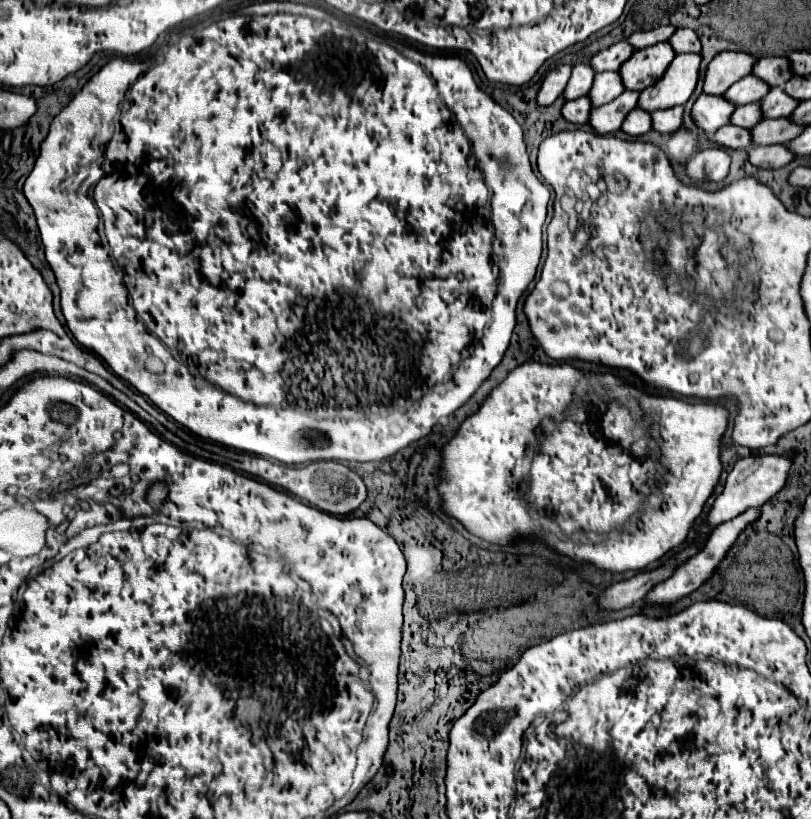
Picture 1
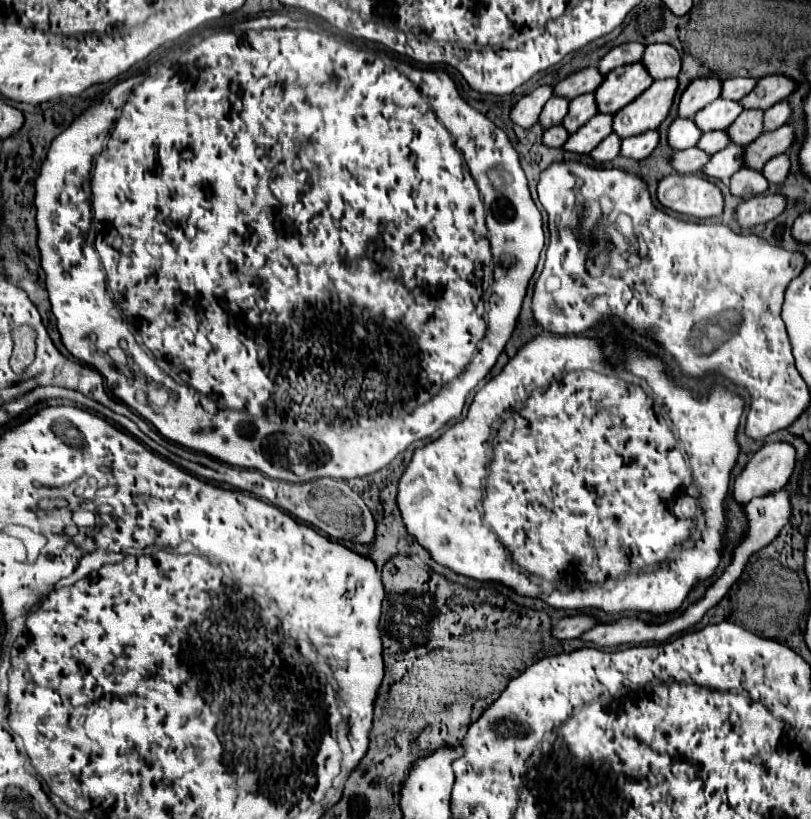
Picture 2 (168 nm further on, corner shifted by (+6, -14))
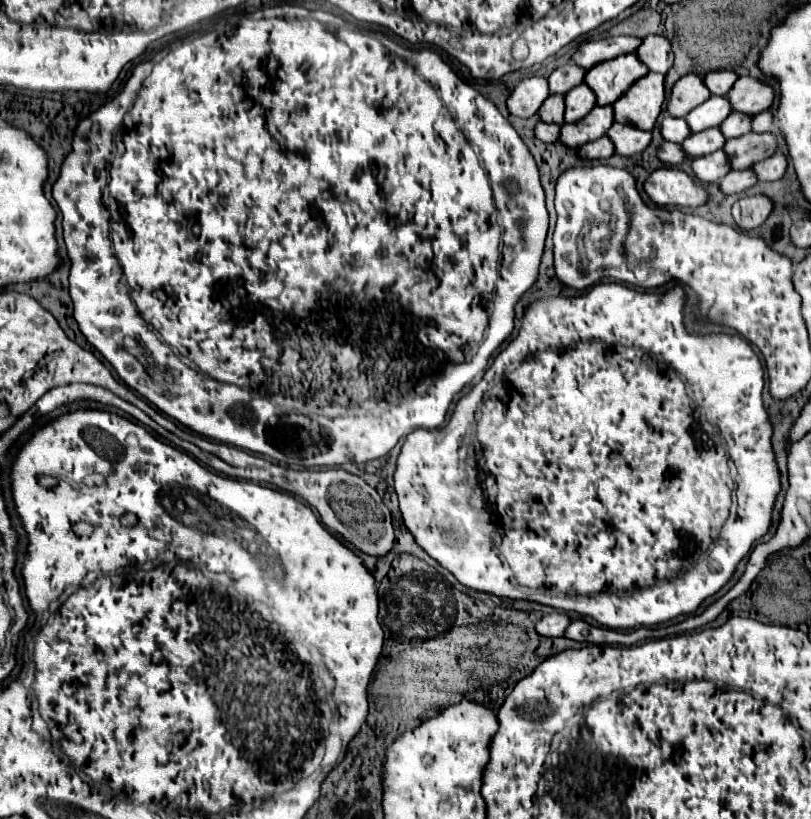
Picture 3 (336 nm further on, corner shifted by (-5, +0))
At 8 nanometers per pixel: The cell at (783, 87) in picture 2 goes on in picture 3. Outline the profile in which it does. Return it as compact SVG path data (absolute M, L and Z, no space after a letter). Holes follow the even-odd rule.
M746 76L746 78L736 80L736 84L730 88L726 98L732 104L734 112L744 112L744 114L754 116L754 114L770 108L772 100L774 100L774 92L764 82Z

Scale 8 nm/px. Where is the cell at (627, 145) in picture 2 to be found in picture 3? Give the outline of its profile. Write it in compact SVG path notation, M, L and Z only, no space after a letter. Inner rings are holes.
M614 122L612 128L608 128L606 136L612 140L614 154L618 154L618 156L634 156L634 154L642 152L652 140L650 132L642 132L638 128L618 124L618 122Z

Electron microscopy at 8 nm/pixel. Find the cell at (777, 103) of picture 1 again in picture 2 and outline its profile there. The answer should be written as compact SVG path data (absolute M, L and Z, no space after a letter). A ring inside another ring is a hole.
M743 110L741 116L733 122L733 126L727 128L731 140L735 144L749 144L755 138L759 138L763 116L765 116L765 110Z

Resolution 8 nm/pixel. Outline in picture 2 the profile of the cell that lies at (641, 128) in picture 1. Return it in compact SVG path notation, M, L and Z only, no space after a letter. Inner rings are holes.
M611 134L591 152L591 158L597 162L609 162L615 156L619 156L619 146L621 146L621 138L617 134Z

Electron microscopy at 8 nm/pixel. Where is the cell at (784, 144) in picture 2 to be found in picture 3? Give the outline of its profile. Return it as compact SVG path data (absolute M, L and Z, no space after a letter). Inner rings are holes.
M748 132L740 138L726 140L722 150L728 156L732 170L744 170L754 162L760 162L776 154L776 140L770 132L764 132L764 134Z

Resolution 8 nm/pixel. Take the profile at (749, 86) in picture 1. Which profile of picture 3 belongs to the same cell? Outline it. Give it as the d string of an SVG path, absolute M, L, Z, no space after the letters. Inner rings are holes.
M710 96L704 104L694 108L692 112L688 112L688 116L684 116L684 120L686 120L690 132L696 134L696 132L702 132L706 128L720 126L722 120L730 112L732 112L730 102L724 96Z

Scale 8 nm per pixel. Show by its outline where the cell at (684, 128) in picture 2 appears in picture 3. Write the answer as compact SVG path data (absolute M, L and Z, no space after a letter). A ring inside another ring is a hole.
M664 116L660 124L660 134L664 140L674 142L674 144L682 144L682 140L690 136L688 124L684 122L684 118L672 118L672 116Z

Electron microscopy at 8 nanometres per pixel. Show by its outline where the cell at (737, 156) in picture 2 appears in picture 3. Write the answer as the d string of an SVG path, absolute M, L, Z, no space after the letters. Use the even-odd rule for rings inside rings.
M716 150L712 154L706 154L706 156L700 156L700 158L692 160L694 178L700 180L702 184L710 184L710 182L716 182L716 180L724 178L728 170L730 170L728 156L722 150Z

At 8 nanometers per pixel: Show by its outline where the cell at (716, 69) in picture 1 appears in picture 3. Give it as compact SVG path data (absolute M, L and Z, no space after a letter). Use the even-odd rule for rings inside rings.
M686 74L686 76L682 76L672 86L666 112L672 118L682 118L690 110L694 110L696 106L700 106L702 102L706 102L708 98L710 98L710 92L704 86L702 76L698 76L698 74Z

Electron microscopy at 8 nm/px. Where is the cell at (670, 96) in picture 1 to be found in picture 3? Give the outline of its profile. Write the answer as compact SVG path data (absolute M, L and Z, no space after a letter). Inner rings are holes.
M648 72L634 82L624 96L620 96L614 108L614 120L620 124L632 124L640 130L652 130L664 104L664 76Z

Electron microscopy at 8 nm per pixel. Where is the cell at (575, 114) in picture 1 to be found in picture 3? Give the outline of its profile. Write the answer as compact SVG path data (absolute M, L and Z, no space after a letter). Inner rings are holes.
M538 122L536 128L536 138L542 140L542 142L556 142L558 136L560 136L560 126L558 124L544 124L544 122Z

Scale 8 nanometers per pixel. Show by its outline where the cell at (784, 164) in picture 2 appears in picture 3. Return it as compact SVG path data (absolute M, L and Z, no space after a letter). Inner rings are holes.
M774 154L768 160L760 160L756 164L752 164L752 172L756 172L758 182L772 182L772 180L780 180L784 176L786 170L786 156L782 154Z

